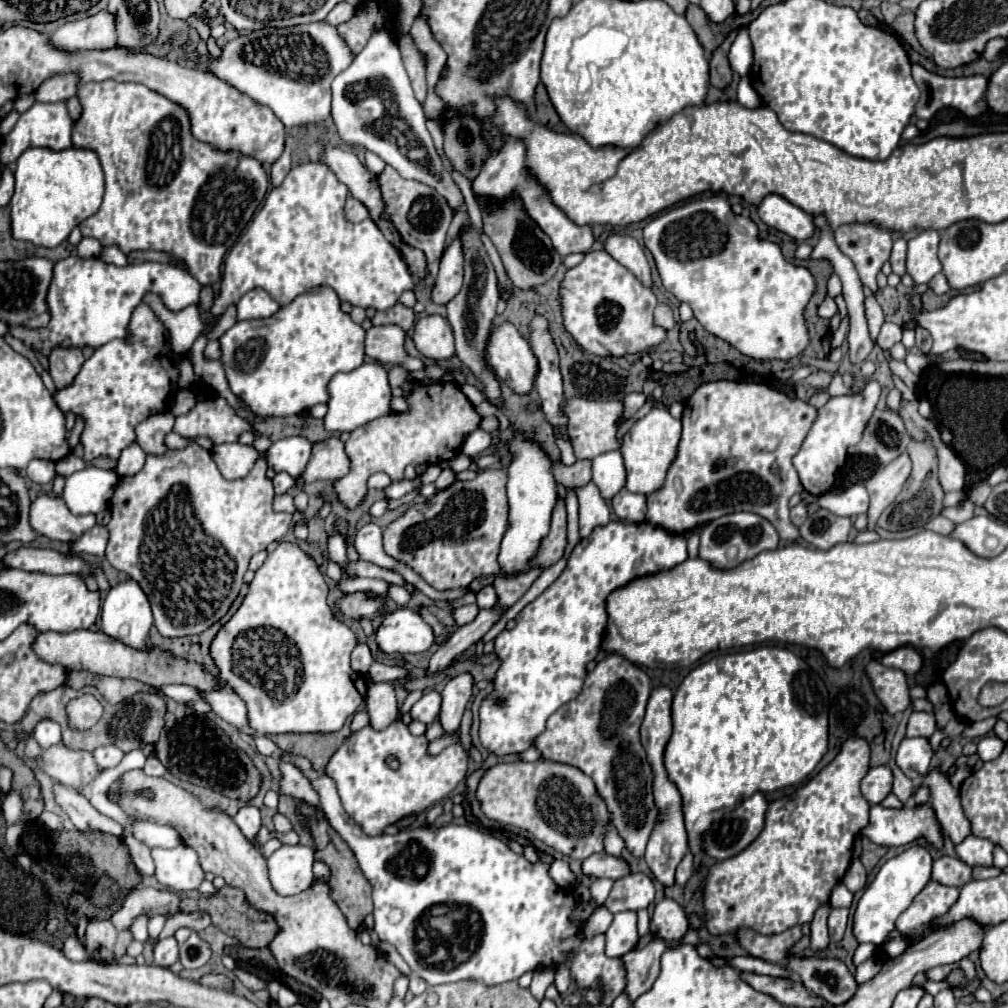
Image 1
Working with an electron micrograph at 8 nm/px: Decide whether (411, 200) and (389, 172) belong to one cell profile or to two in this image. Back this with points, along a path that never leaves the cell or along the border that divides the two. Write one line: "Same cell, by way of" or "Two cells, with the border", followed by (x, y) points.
Same cell, by way of (398, 190)

